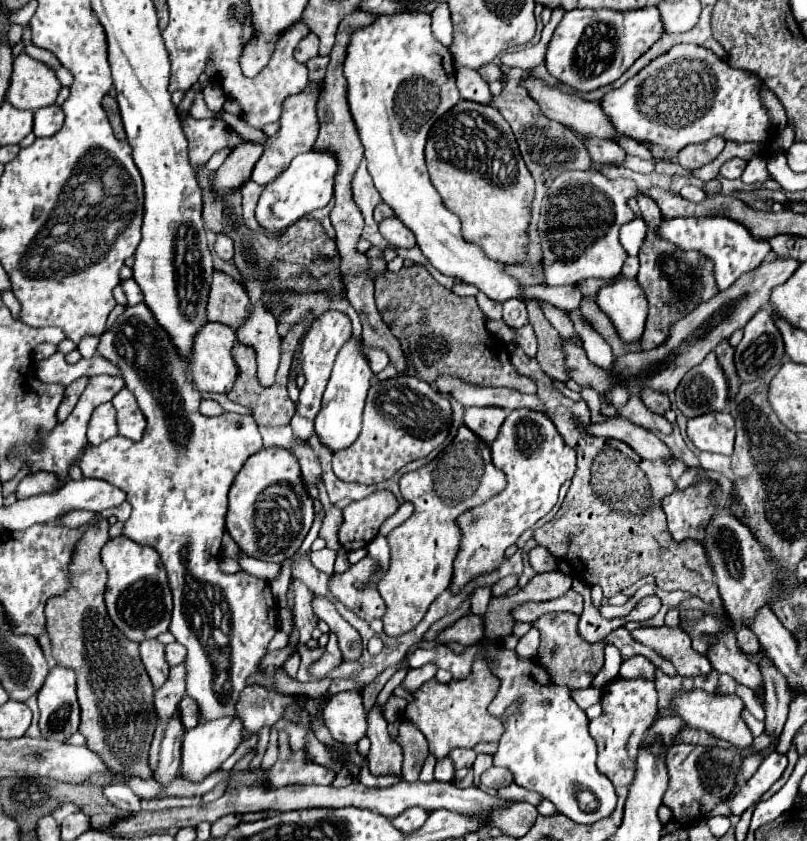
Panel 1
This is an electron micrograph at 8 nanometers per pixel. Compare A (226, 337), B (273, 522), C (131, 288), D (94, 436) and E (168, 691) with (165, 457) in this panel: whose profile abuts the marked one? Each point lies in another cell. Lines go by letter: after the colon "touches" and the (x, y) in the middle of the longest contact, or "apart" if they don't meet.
A: touches (192, 380)
B: touches (232, 484)
C: touches (136, 303)
D: touches (105, 441)
E: touches (185, 678)

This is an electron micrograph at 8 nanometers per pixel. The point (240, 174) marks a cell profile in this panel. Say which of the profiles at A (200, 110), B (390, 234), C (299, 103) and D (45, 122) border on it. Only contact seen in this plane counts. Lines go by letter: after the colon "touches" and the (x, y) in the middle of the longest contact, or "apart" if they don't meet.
A: apart
B: apart
C: touches (256, 162)
D: apart

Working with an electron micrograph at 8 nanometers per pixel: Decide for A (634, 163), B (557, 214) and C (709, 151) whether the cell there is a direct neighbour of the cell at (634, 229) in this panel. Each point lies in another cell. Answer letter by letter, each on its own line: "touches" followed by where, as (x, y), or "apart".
A: apart
B: touches (619, 236)
C: apart

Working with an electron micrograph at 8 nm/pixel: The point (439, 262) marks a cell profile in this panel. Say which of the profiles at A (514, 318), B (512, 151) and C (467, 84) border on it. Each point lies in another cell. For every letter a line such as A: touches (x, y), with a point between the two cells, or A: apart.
A: touches (512, 297)
B: touches (441, 197)
C: touches (456, 84)

